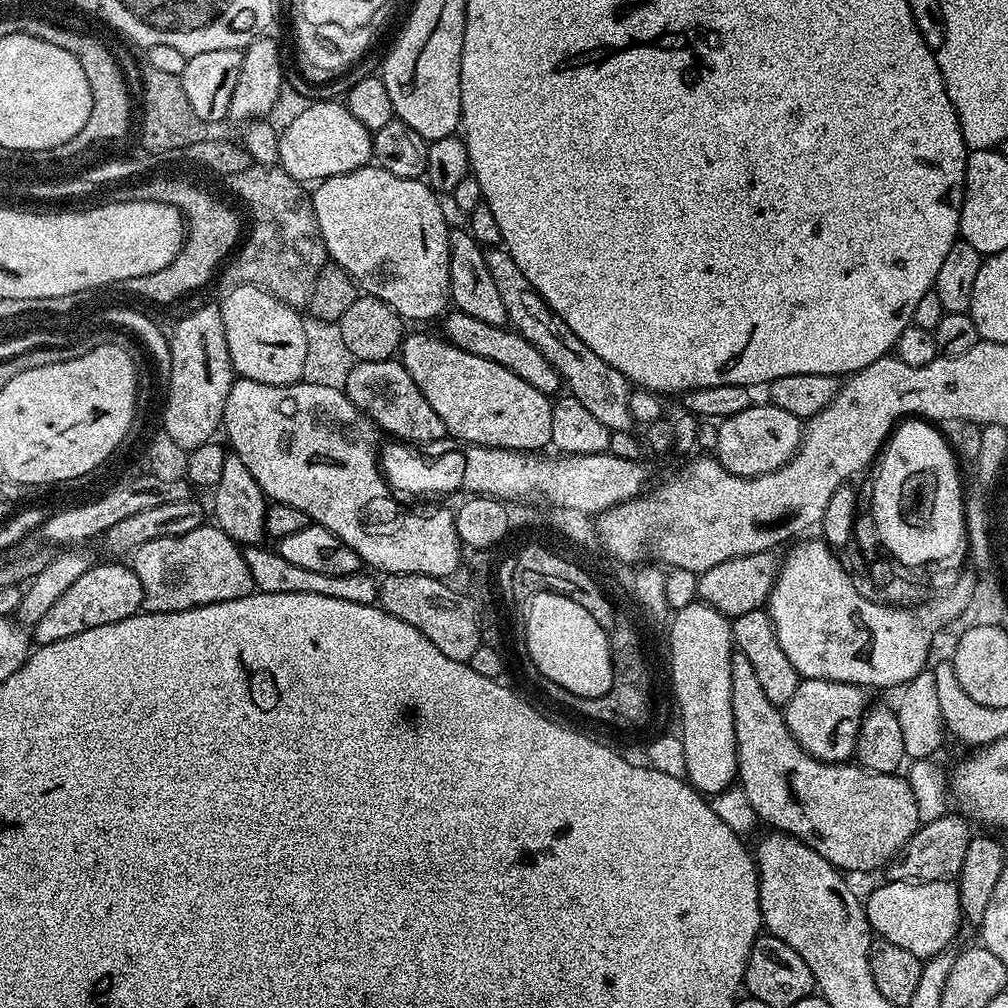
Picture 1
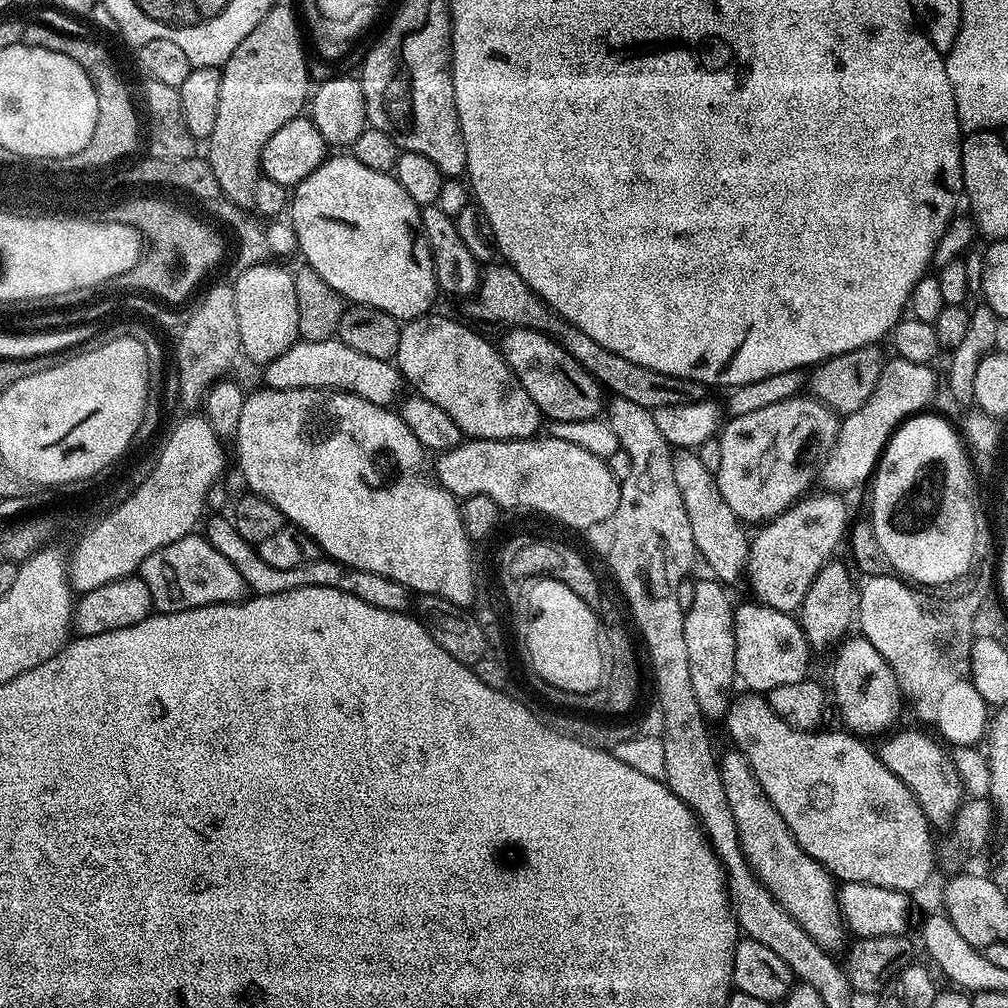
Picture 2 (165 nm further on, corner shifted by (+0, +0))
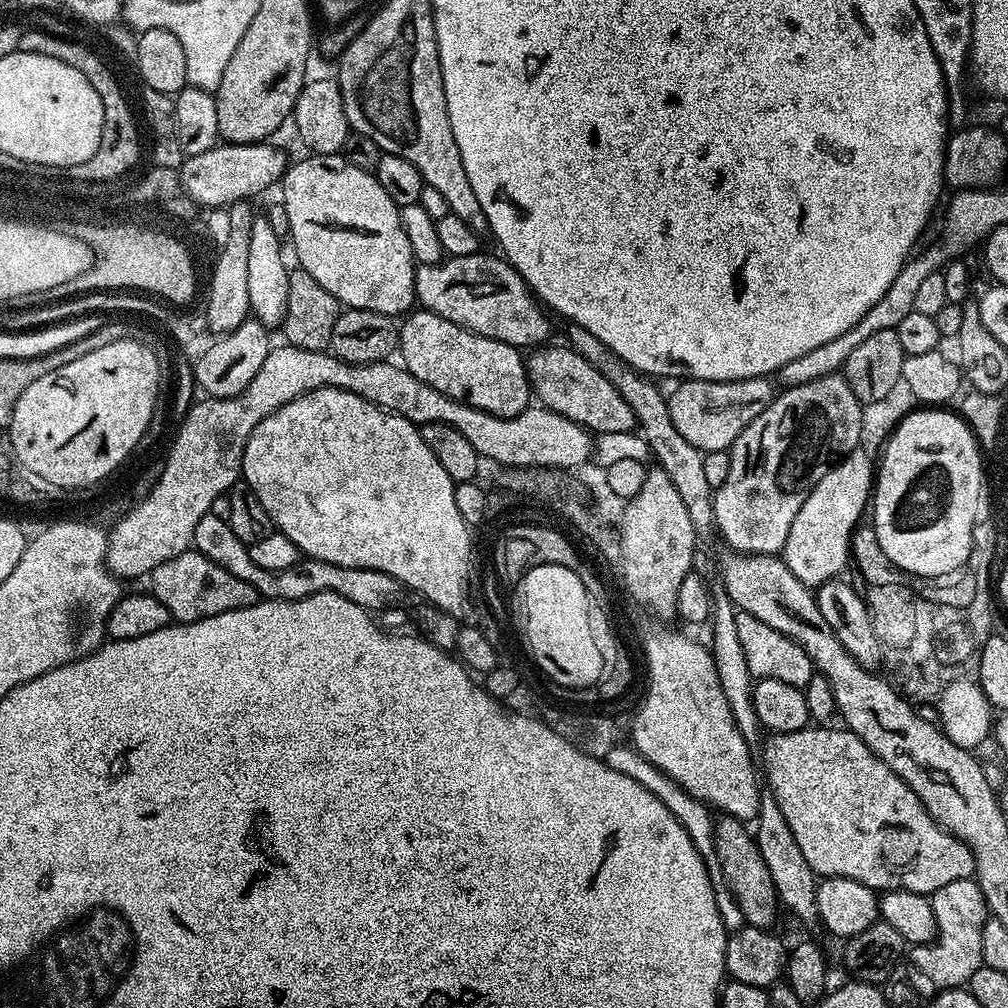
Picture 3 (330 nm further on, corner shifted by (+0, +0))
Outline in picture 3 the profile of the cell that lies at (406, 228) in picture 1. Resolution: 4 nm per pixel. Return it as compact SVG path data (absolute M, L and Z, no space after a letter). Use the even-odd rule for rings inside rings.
M308 154L305 157L305 160L298 161L293 168L291 165L282 177L282 189L284 188L282 203L290 220L290 242L296 247L296 256L300 259L297 260L299 267L306 269L310 278L314 278L314 282L318 282L318 286L322 286L322 290L330 290L330 294L334 294L334 298L340 301L344 308L365 308L393 318L407 313L416 304L416 269L418 265L412 258L410 238L406 238L406 230L400 221L400 208L392 201L390 194L386 194L386 190L382 190L382 186L377 182L373 173L358 170L358 166L350 166L343 155L317 156Z

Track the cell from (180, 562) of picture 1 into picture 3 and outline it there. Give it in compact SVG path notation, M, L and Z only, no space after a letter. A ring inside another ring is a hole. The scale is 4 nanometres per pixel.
M195 550L178 554L174 559L162 562L150 574L150 591L153 596L166 606L169 617L181 624L198 622L202 618L210 618L214 614L226 614L230 610L242 610L246 606L260 603L262 597L250 582L242 582L242 578L234 578L230 570L222 570L210 558L206 558Z

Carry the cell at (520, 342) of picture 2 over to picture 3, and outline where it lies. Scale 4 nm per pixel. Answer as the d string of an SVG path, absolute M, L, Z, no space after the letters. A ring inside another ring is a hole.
M536 346L527 353L526 369L528 371L528 382L535 399L545 408L549 408L554 414L560 414L563 418L568 418L571 422L580 424L592 434L622 434L631 432L637 427L637 420L634 410L626 404L618 390L609 380L595 369L594 366L582 358L571 347L548 348L549 346Z

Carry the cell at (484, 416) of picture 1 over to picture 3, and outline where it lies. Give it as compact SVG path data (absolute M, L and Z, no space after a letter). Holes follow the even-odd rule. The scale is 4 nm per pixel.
M412 310L403 320L398 328L398 356L414 378L422 378L426 386L434 386L458 402L502 418L522 414L530 407L528 371L521 349L467 332L433 312Z

